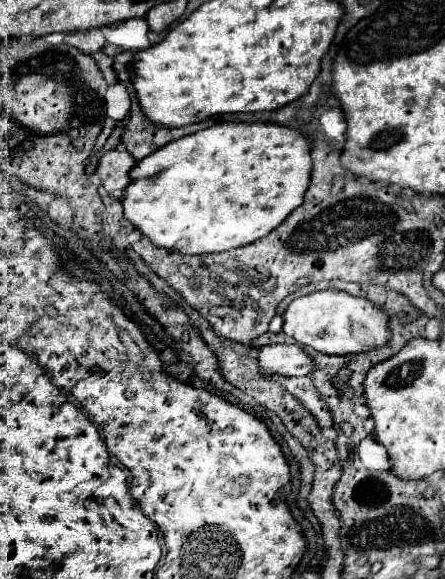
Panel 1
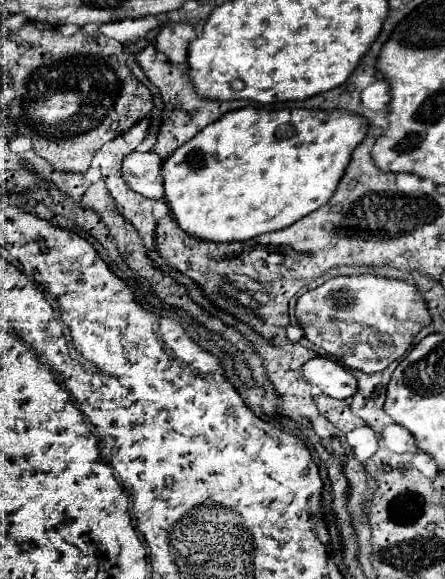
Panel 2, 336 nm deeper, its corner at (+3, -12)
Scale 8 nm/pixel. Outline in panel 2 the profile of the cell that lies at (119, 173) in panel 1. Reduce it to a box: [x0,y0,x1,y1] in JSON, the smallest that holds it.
[123,152,163,198]

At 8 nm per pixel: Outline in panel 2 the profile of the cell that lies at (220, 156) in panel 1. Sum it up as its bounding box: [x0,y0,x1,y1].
[165,106,367,242]

